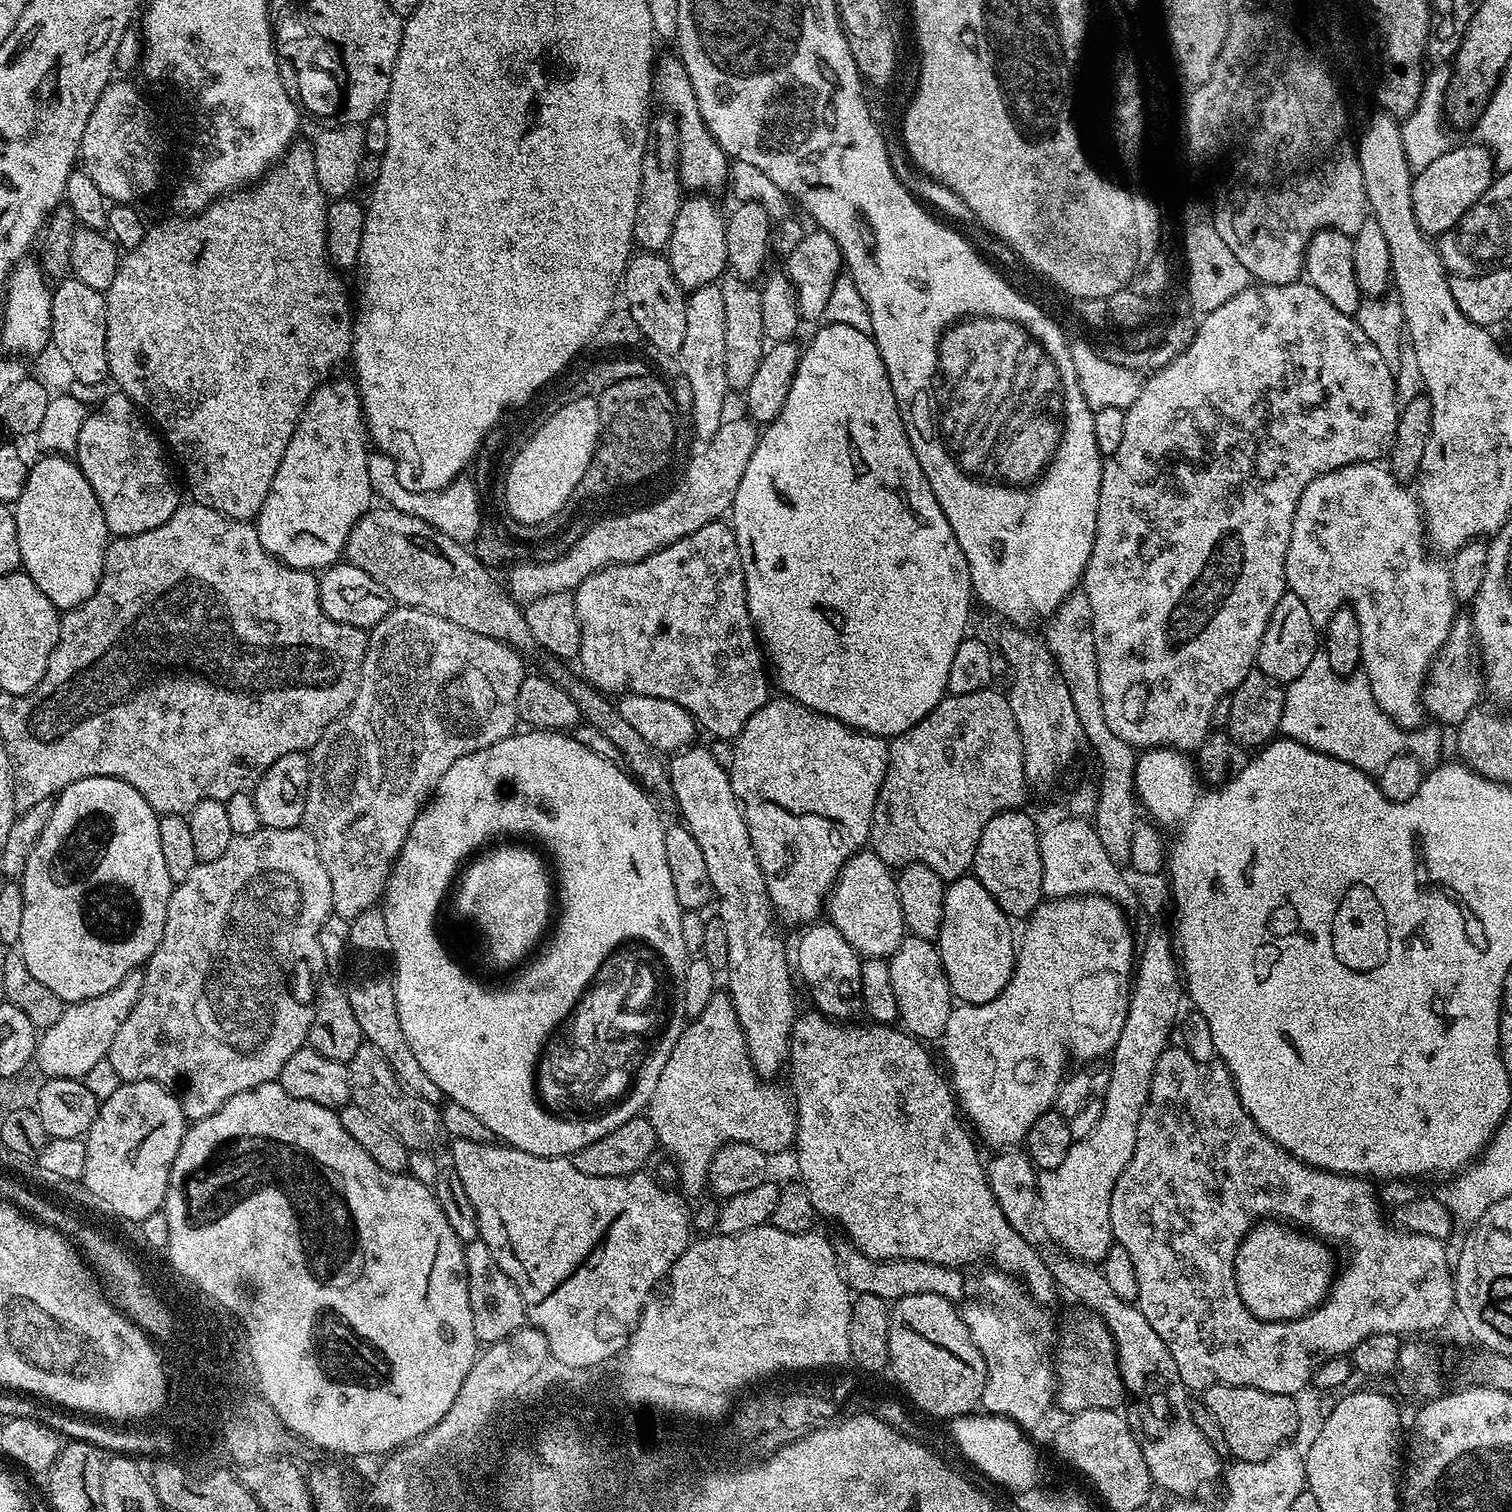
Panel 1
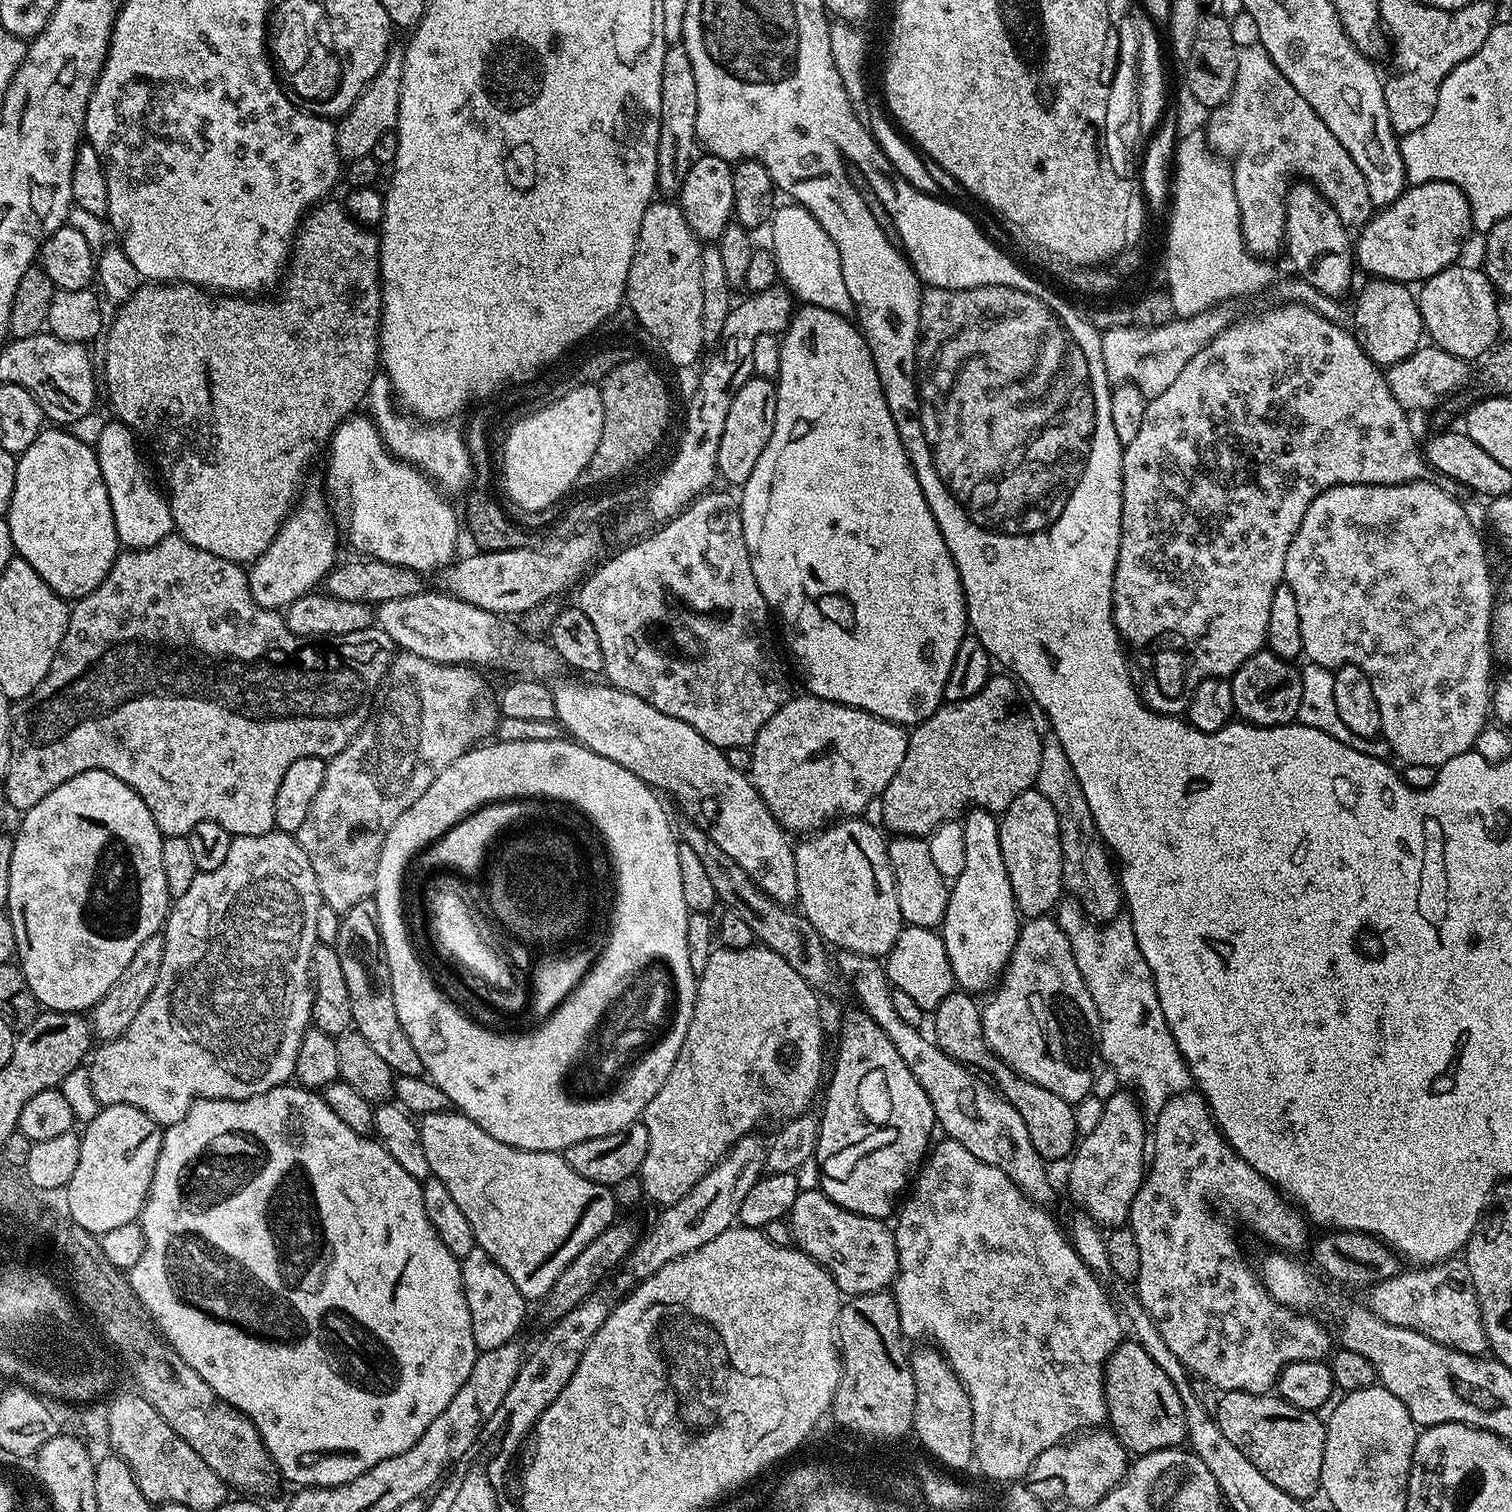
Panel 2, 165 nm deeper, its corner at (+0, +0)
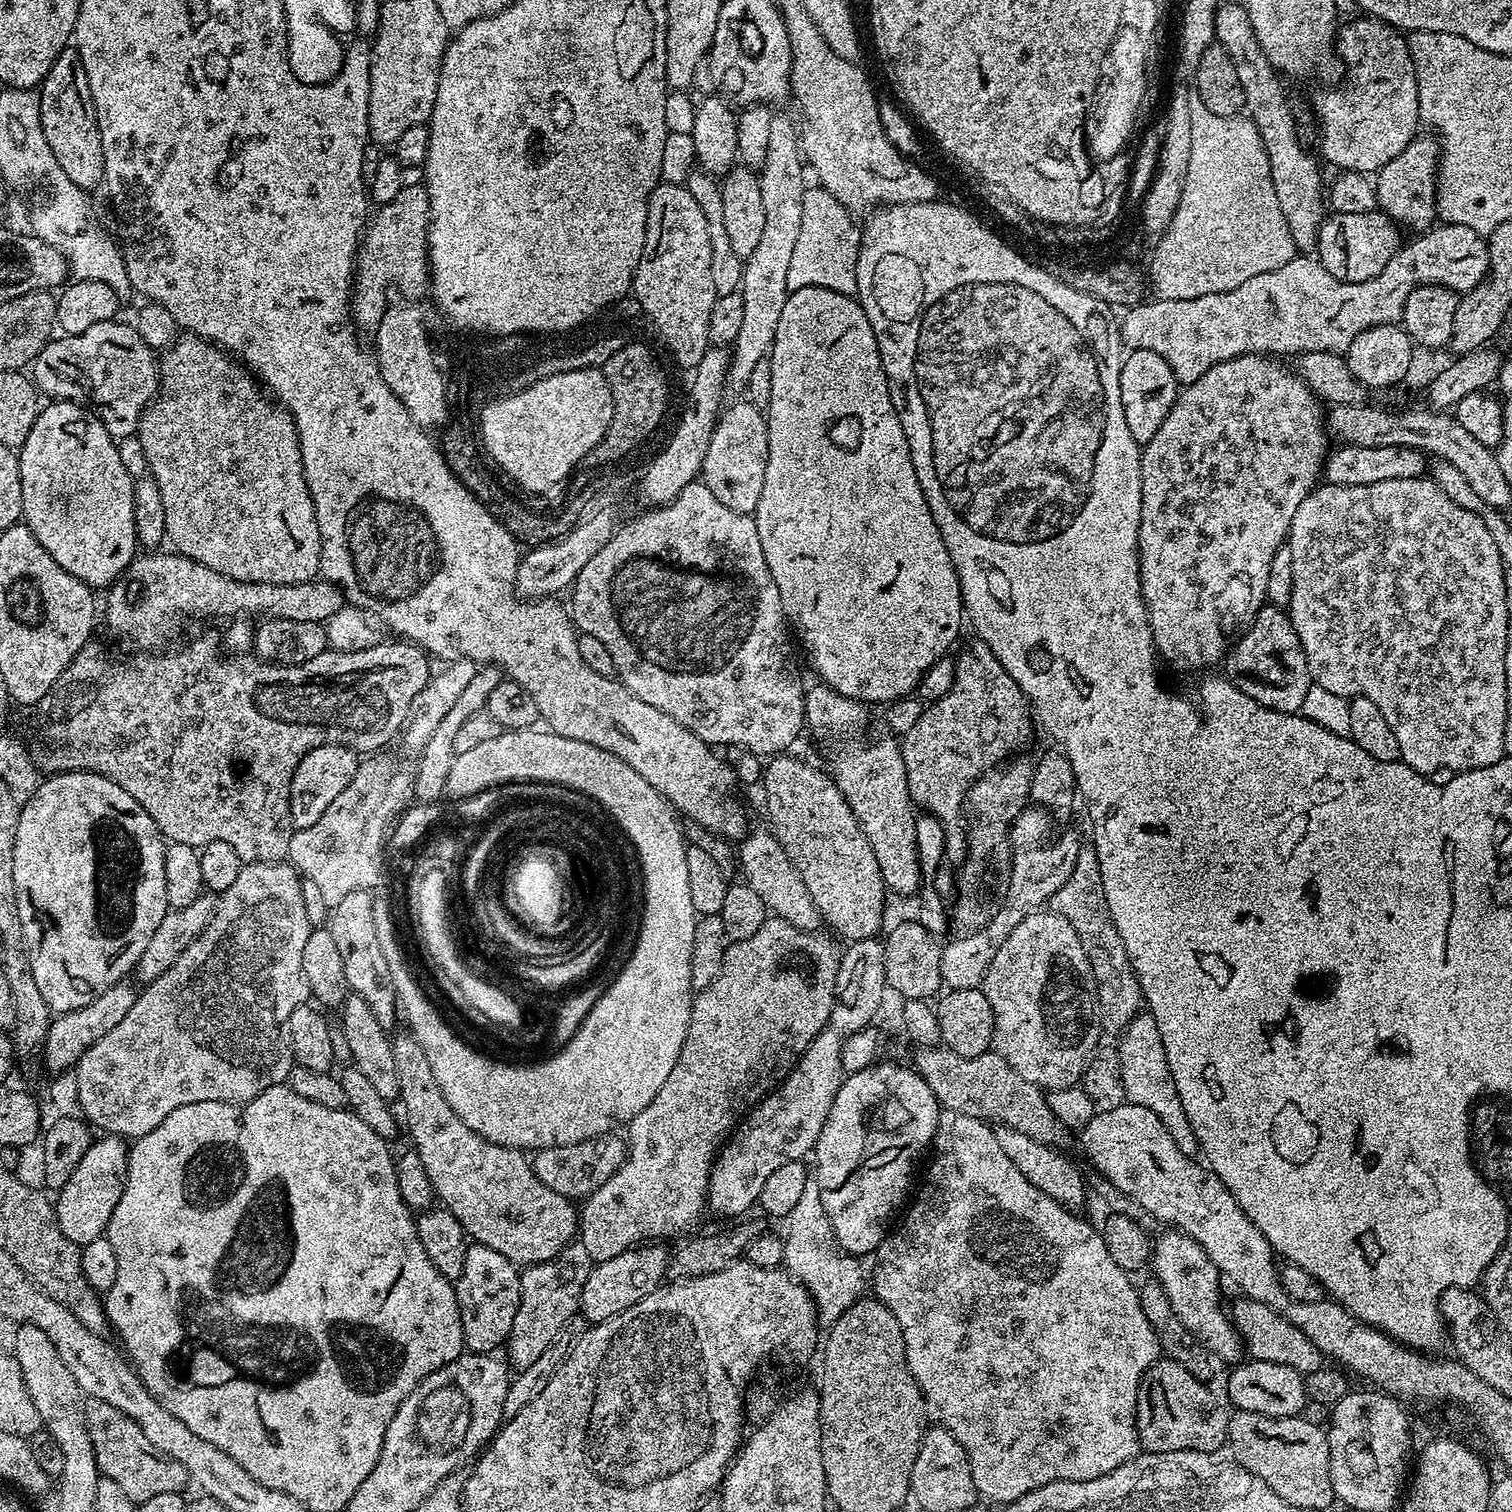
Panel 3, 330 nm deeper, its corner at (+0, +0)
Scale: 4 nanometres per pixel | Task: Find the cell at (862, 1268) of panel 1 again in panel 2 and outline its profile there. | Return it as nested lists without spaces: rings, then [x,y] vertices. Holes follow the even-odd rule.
[[[819,1188],[801,1189],[788,1215],[793,1243],[831,1274],[843,1295],[885,1291],[897,1272],[895,1233],[884,1220],[854,1214],[838,1206]]]

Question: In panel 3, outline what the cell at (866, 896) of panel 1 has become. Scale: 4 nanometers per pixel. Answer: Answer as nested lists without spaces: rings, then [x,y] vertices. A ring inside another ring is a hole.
[[[792,755],[771,757],[763,769],[767,823],[798,874],[802,874],[802,882],[806,882],[814,906],[818,906],[821,921],[827,927],[829,924],[837,937],[845,936],[848,942],[879,937],[885,927],[886,889],[882,870],[878,870],[878,858],[874,858],[874,850],[870,850],[858,818],[854,818],[831,775],[823,767],[815,768]]]

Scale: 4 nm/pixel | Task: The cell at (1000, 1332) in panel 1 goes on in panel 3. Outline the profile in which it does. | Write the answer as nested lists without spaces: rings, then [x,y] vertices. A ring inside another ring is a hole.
[[[945,1108],[938,1118],[936,1139],[930,1145],[931,1156],[932,1165],[916,1196],[916,1205],[907,1209],[904,1225],[897,1232],[896,1229],[889,1231],[877,1246],[876,1265],[872,1272],[870,1268],[870,1288],[876,1291],[873,1292],[875,1299],[881,1300],[890,1314],[898,1318],[898,1326],[902,1326],[906,1362],[924,1396],[927,1419],[958,1438],[968,1455],[977,1493],[993,1505],[1014,1502],[1022,1498],[1022,1494],[1055,1480],[1086,1482],[1102,1478],[1102,1474],[1110,1474],[1110,1470],[1118,1470],[1118,1466],[1130,1462],[1142,1451],[1136,1429],[1138,1390],[1145,1370],[1162,1356],[1158,1338],[1150,1322],[1146,1322],[1146,1314],[1142,1314],[1140,1293],[1137,1285],[1132,1285],[1133,1277],[1110,1258],[1110,1250],[1106,1250],[1106,1242],[1097,1229],[1095,1232],[1078,1216],[1080,1214],[1027,1181],[998,1146],[993,1125]]]

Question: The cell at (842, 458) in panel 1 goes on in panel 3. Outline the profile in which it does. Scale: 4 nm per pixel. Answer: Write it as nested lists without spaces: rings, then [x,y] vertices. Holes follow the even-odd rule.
[[[818,286],[791,289],[786,298],[786,306],[782,306],[770,359],[772,377],[770,402],[766,409],[770,454],[766,462],[766,483],[762,486],[762,498],[758,498],[754,519],[758,526],[758,538],[762,538],[762,554],[766,554],[766,566],[770,566],[774,586],[778,586],[778,594],[782,598],[784,618],[795,639],[804,643],[808,660],[812,663],[813,670],[820,675],[817,677],[838,690],[838,694],[869,706],[887,706],[893,700],[911,697],[922,674],[926,674],[926,670],[930,670],[930,666],[934,666],[938,658],[949,655],[948,647],[961,639],[960,620],[962,624],[966,613],[964,601],[960,599],[958,574],[954,570],[954,562],[950,562],[950,550],[946,550],[946,542],[942,542],[942,534],[934,522],[934,514],[930,514],[926,494],[922,494],[918,474],[914,474],[914,462],[910,458],[906,434],[902,434],[902,422],[898,422],[898,414],[892,409],[886,370],[882,366],[870,318],[866,318],[860,301],[855,296],[838,294],[834,290]]]

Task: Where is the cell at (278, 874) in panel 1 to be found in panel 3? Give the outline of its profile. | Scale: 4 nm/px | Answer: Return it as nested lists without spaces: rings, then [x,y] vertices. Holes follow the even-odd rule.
[[[288,862],[244,864],[241,867],[234,886],[219,893],[216,912],[212,916],[212,921],[206,926],[206,930],[202,930],[200,937],[190,942],[190,946],[186,946],[182,954],[178,954],[178,962],[174,962],[174,966],[170,966],[166,974],[159,976],[137,995],[130,1014],[126,1014],[126,1018],[122,1018],[122,1022],[118,1022],[118,1026],[114,1026],[110,1034],[98,1038],[98,1042],[94,1042],[94,1046],[90,1046],[90,1050],[86,1050],[86,1054],[82,1054],[82,1058],[77,1062],[74,1079],[80,1099],[80,1111],[89,1125],[97,1129],[104,1128],[100,1130],[121,1138],[145,1136],[158,1126],[158,1122],[162,1122],[162,1118],[166,1118],[166,1114],[174,1114],[178,1106],[190,1106],[194,1102],[222,1102],[239,1106],[247,1100],[258,1098],[262,1090],[270,1090],[270,1086],[287,1081],[294,1061],[292,1051],[288,1048],[286,1025],[293,1010],[309,1003],[310,1000],[308,983],[302,976],[302,949],[306,946],[310,925],[306,918],[306,902],[302,902],[301,879],[300,873]]]

